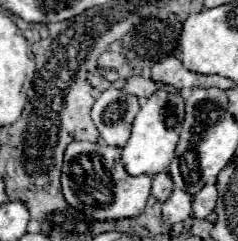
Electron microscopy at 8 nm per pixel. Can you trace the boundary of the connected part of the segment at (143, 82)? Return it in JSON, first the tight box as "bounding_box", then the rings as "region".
{"bounding_box":[123,75,175,97],"region":[[[131,75],[129,79],[125,79],[125,87],[123,87],[123,91],[125,91],[125,93],[137,95],[137,97],[151,97],[151,95],[153,95],[157,89],[175,91],[173,87],[163,87],[161,83],[157,85],[153,79],[143,77],[143,75]]]}

